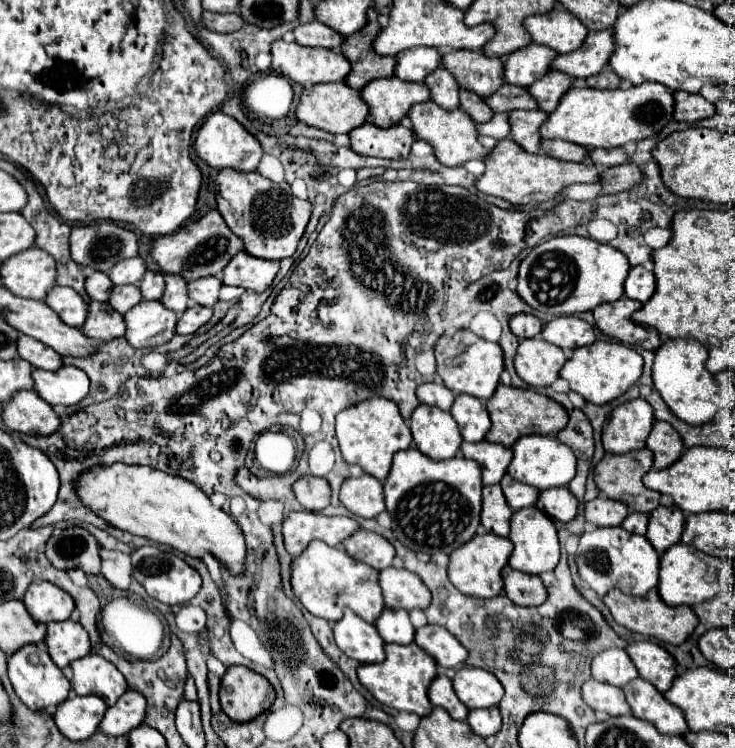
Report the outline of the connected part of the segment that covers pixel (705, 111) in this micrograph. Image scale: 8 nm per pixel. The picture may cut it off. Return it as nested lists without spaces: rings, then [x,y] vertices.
[[[673,91],[673,99],[675,99],[675,113],[673,113],[673,117],[677,121],[693,123],[693,121],[707,119],[707,117],[711,117],[715,113],[715,105],[705,101],[699,93]]]

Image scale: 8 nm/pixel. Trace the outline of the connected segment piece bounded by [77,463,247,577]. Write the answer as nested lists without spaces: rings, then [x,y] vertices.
[[[115,463],[79,475],[77,491],[83,503],[113,527],[169,545],[189,557],[203,559],[205,555],[213,555],[235,577],[245,573],[247,545],[237,521],[215,507],[197,485],[179,475],[169,475],[143,465]]]

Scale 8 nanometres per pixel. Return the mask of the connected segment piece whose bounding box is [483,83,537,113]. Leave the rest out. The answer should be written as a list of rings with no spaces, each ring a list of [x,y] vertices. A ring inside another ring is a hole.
[[[501,85],[493,95],[483,99],[491,111],[499,111],[499,113],[509,113],[515,109],[537,109],[535,99],[531,99],[531,95],[527,95],[527,91],[523,87],[511,87],[511,85]],[[513,105],[531,105],[531,107],[513,107]]]

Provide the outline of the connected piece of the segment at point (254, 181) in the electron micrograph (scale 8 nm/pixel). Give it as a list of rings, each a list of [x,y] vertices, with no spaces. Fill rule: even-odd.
[[[231,169],[219,171],[217,179],[217,209],[227,227],[243,241],[243,251],[251,257],[281,261],[295,255],[299,239],[311,217],[311,203],[301,201],[291,193],[289,183],[273,183],[259,173],[239,173]]]

